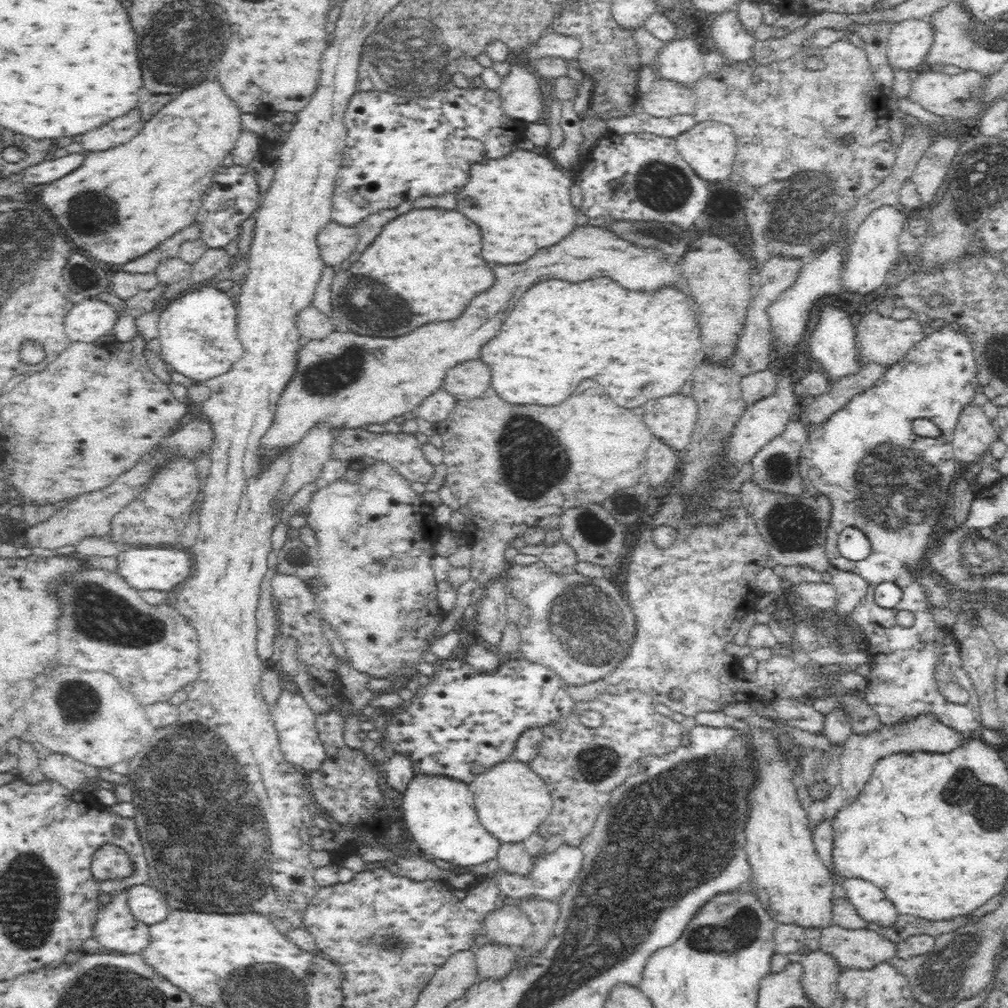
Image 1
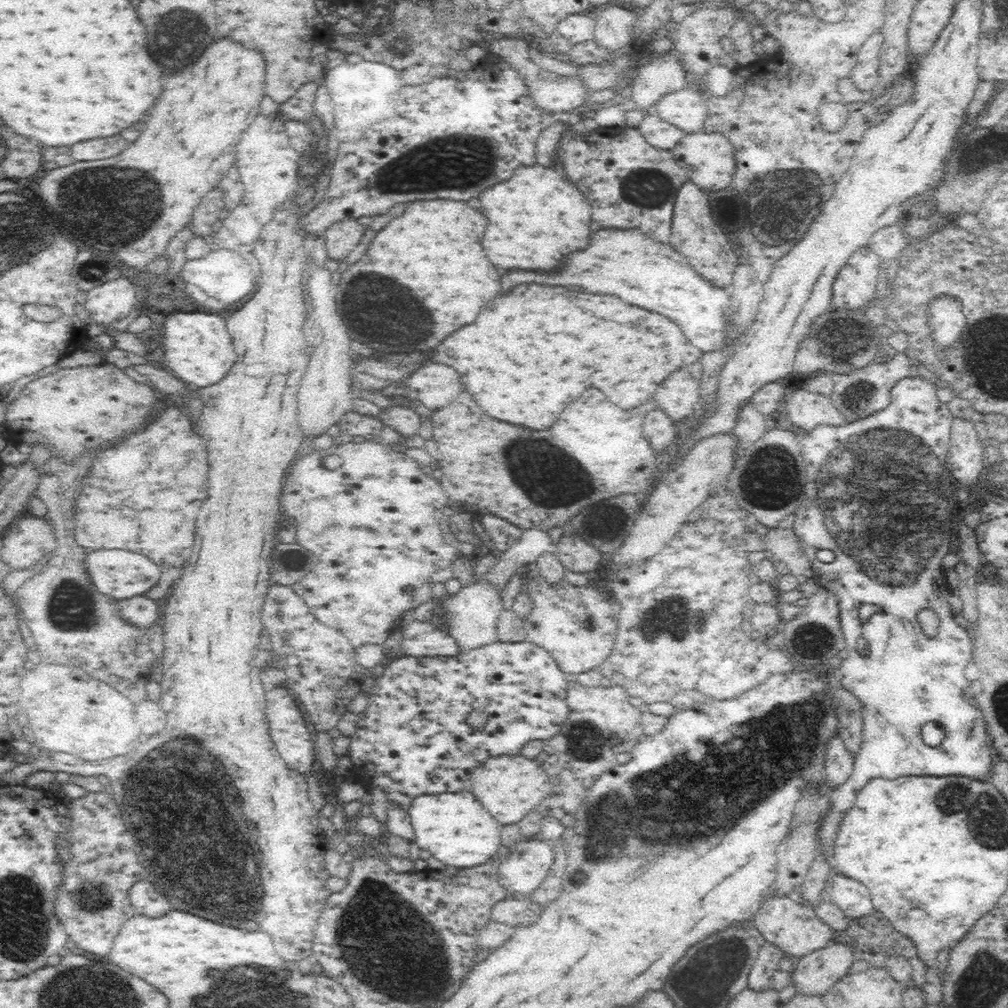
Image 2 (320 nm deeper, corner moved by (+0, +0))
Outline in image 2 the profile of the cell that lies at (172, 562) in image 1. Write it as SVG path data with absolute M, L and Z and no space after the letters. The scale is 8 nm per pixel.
M96 550L96 552L86 552L84 566L88 566L88 576L94 582L98 591L104 595L121 600L140 596L144 594L160 576L160 568L152 564L148 558L142 554L126 552L126 550Z

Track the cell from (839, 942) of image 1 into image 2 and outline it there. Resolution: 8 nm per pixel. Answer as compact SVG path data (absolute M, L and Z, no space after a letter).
M831 940L826 947L793 960L788 968L794 970L792 982L798 993L824 994L857 957L851 946Z

